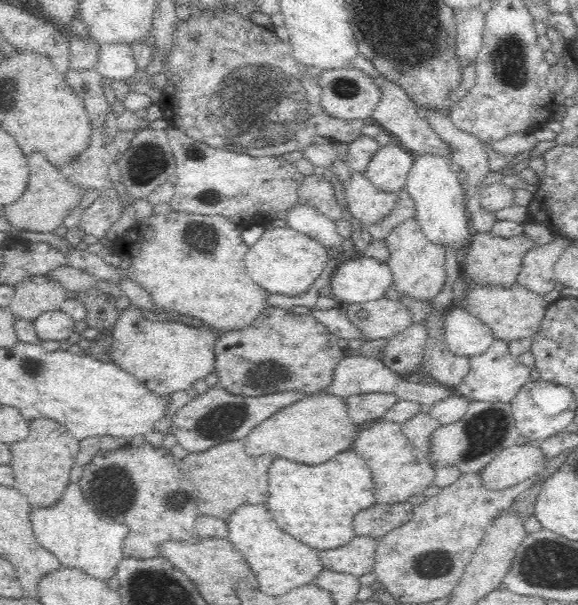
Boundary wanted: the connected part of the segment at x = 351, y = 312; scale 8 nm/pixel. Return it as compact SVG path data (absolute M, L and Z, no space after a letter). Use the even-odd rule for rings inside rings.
M385 296L364 304L340 303L339 308L360 329L364 339L387 339L405 331L412 324L407 306ZM361 309L367 313L365 318L357 316Z

